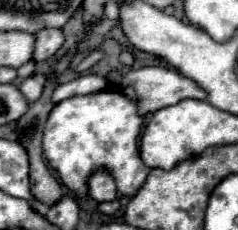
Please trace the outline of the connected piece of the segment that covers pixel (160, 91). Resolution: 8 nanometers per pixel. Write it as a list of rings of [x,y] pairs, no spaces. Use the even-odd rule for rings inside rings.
[[[150,66],[150,68],[130,68],[130,72],[114,72],[108,76],[108,82],[122,82],[124,86],[132,84],[138,96],[138,112],[148,114],[180,100],[194,98],[206,100],[206,92],[190,78],[166,66]]]

